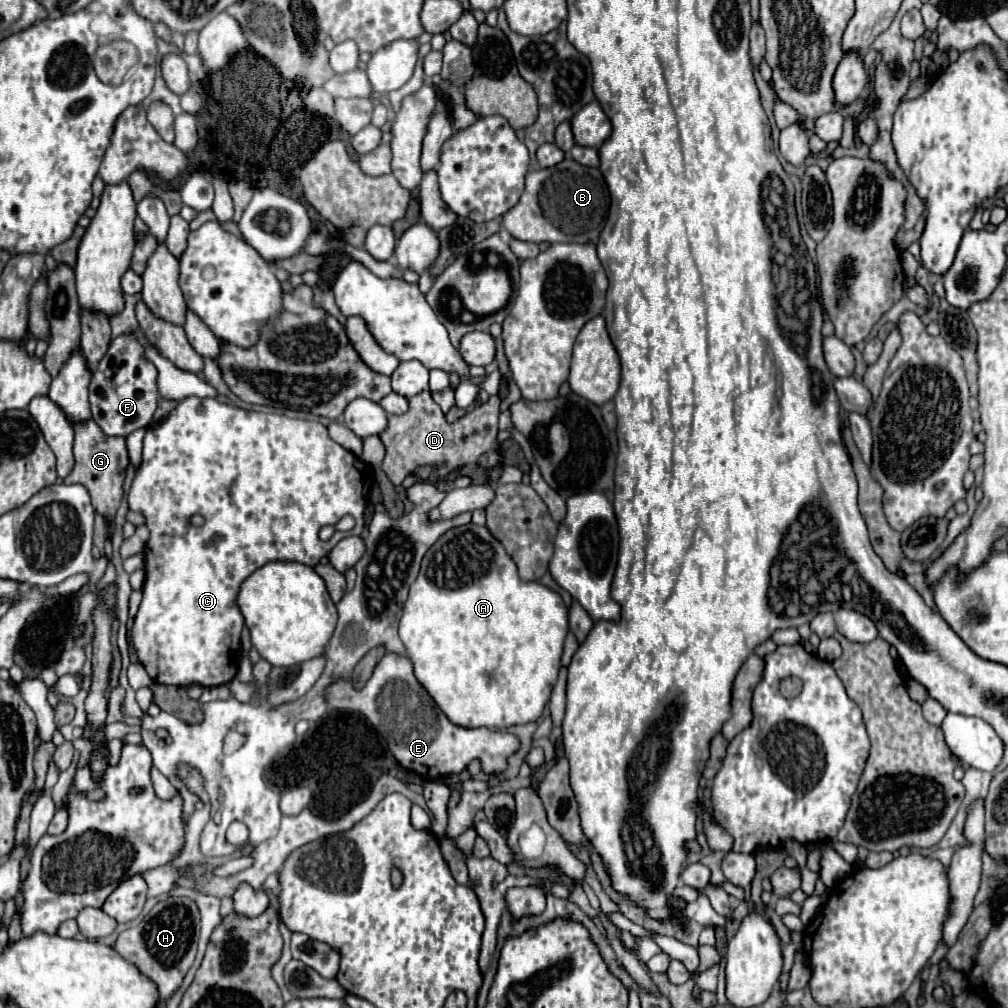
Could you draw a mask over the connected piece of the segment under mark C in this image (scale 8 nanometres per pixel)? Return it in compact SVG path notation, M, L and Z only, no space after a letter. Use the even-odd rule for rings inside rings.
M185 398L173 408L161 422L153 424L147 428L145 438L143 438L143 454L141 454L141 464L135 470L131 488L129 488L129 510L143 514L145 526L149 528L149 540L145 544L145 584L143 584L143 600L139 606L139 612L135 616L133 624L133 646L137 650L137 656L141 664L145 666L147 674L161 684L169 686L191 686L191 684L201 684L201 686L221 686L227 684L235 678L237 666L239 666L239 636L243 630L243 618L241 612L235 606L235 596L241 586L241 582L253 574L253 570L261 568L267 562L273 560L287 560L287 562L301 562L307 566L317 566L317 562L331 552L331 548L347 536L359 536L363 532L363 514L365 514L365 504L369 498L369 488L373 484L371 468L357 458L353 452L345 450L341 444L331 440L327 428L321 422L313 420L301 420L301 418L287 418L281 414L265 414L265 412L251 412L243 408L235 408L227 402L221 402L217 398ZM195 514L203 516L203 526L193 526L191 518ZM343 516L353 516L355 518L355 528L349 532L335 532L331 540L323 542L319 540L319 530L321 526L329 524L335 526Z

